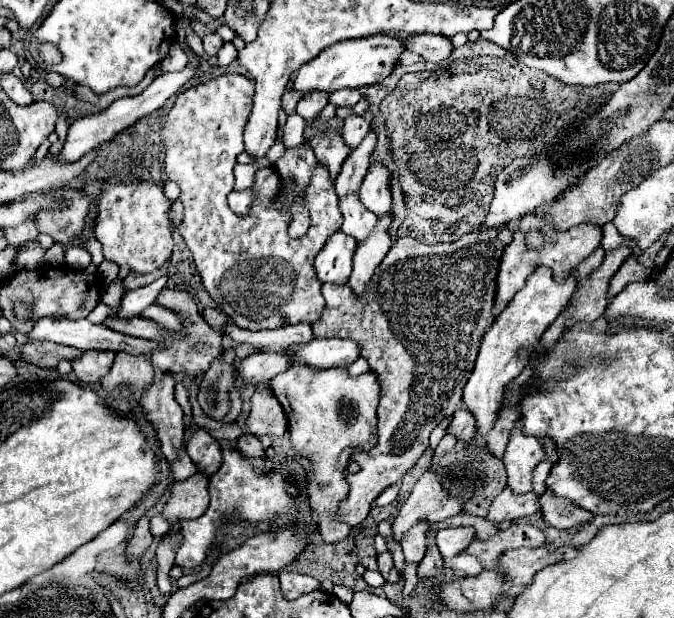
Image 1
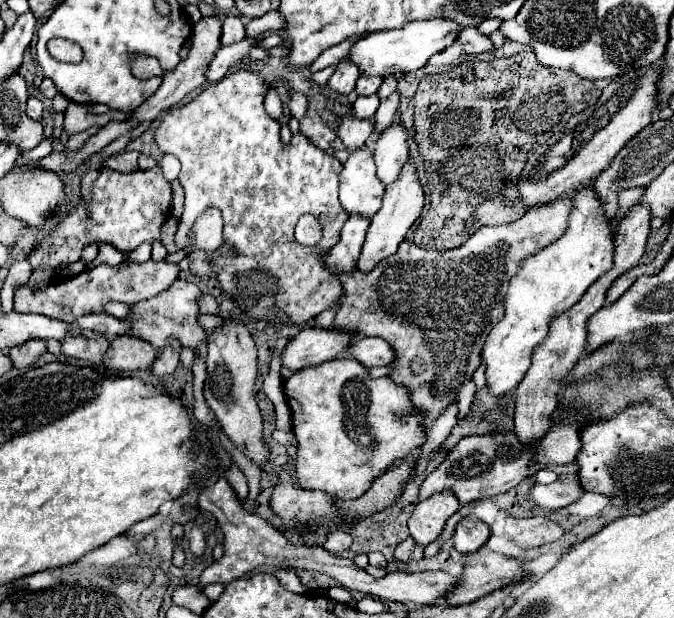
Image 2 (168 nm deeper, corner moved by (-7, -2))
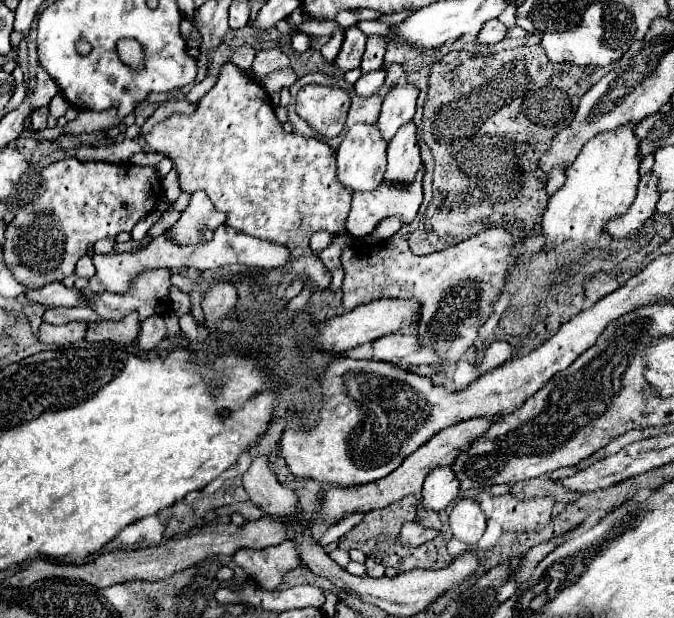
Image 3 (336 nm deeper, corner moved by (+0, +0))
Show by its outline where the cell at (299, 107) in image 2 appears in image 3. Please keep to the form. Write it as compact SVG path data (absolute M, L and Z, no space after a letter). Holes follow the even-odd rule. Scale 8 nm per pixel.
M279 69L279 71L269 73L269 77L265 77L263 87L267 89L269 95L273 95L285 87L291 87L295 81L297 81L297 75L293 69Z

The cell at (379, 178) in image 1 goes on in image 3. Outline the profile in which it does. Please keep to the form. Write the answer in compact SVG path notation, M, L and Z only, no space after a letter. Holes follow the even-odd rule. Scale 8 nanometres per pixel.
M401 81L387 91L387 95L383 99L379 121L377 121L381 133L385 135L387 141L391 141L393 135L397 133L397 129L415 115L417 95L419 95L417 87L407 81Z

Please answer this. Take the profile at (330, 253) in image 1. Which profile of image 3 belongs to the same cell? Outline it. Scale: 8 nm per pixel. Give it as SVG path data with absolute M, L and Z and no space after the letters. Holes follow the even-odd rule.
M423 165L421 169L417 171L417 177L413 179L413 183L409 183L409 187L397 187L397 185L391 185L391 183L381 183L377 187L377 191L367 191L367 193L361 193L357 191L357 195L353 195L353 203L351 203L351 211L349 211L349 217L347 217L347 231L349 235L353 237L363 237L363 235L369 235L377 223L381 219L387 219L387 217L397 217L403 225L409 225L413 221L413 217L417 215L419 211L419 205L423 201Z

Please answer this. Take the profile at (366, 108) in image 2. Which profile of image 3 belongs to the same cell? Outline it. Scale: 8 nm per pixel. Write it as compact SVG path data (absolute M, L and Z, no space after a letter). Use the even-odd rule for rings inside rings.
M377 69L377 71L371 71L369 75L363 75L357 83L355 83L355 89L359 95L373 95L379 91L379 87L383 85L385 81L385 69Z

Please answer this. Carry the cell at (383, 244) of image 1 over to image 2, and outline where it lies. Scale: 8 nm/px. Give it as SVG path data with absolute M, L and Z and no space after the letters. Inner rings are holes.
M406 163L404 169L400 171L396 183L392 183L386 193L384 193L384 201L382 201L382 207L380 211L372 217L370 221L370 227L368 227L368 233L366 233L366 241L362 245L362 253L360 253L360 259L358 259L358 269L360 271L370 271L374 269L380 261L384 261L386 257L394 255L400 241L406 237L408 229L412 227L412 223L420 217L422 213L422 207L424 207L424 193L422 193L422 185L416 177L416 169L412 163Z

